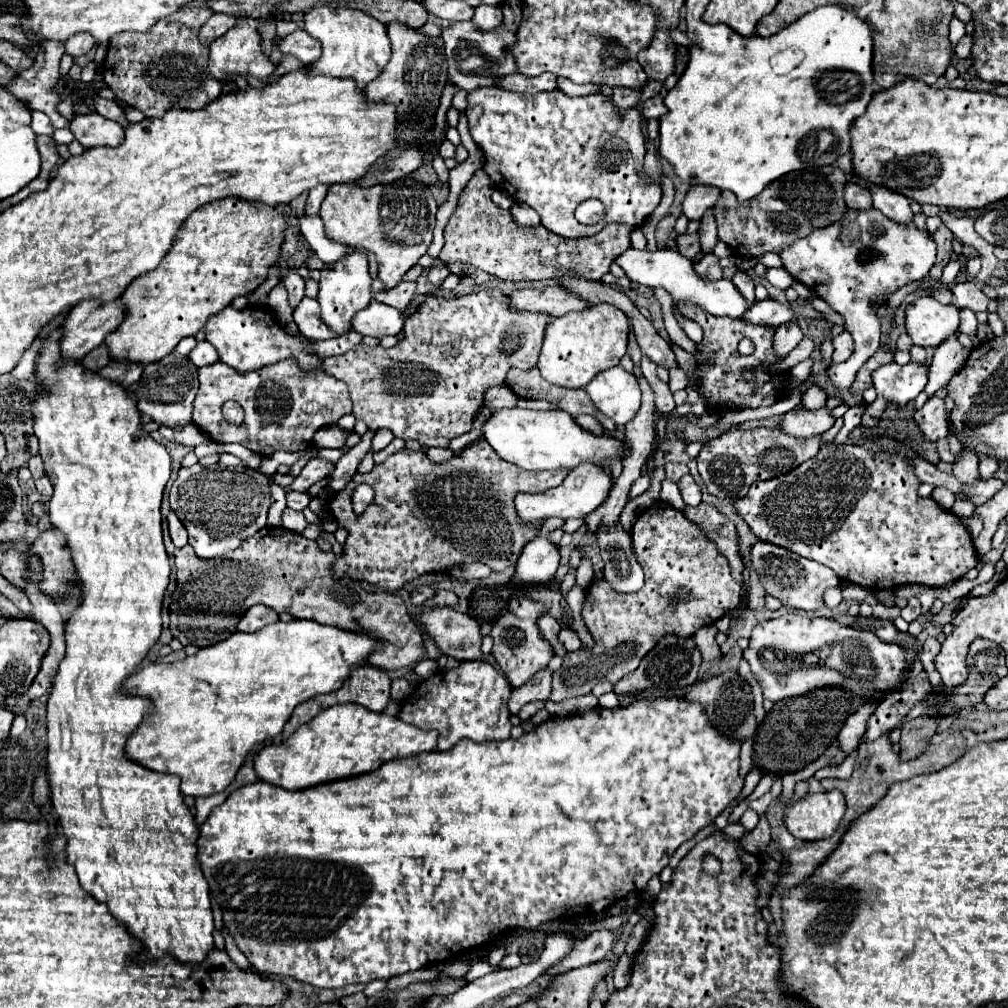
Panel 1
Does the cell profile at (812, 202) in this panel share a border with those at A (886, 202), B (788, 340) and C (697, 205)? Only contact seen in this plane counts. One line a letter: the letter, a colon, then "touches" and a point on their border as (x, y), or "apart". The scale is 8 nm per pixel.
A: apart
B: apart
C: touches (717, 199)

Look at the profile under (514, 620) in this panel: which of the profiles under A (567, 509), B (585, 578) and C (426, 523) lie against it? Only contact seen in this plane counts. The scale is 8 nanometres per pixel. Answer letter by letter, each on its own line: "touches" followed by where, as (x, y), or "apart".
A: apart
B: apart
C: apart

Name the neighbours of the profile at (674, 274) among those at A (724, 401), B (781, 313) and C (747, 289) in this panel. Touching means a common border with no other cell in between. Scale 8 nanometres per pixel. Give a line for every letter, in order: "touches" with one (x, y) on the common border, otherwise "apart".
A: touches (707, 311)
B: touches (745, 311)
C: touches (739, 292)

